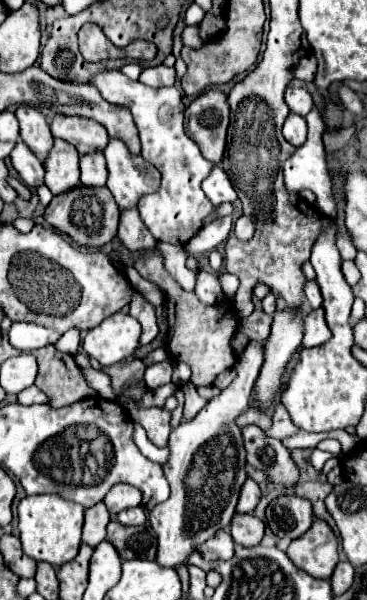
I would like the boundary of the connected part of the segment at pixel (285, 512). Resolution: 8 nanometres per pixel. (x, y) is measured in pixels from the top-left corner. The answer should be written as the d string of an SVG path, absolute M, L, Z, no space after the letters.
M298 495L276 497L266 509L266 523L278 537L298 539L312 527L312 521L312 503Z

